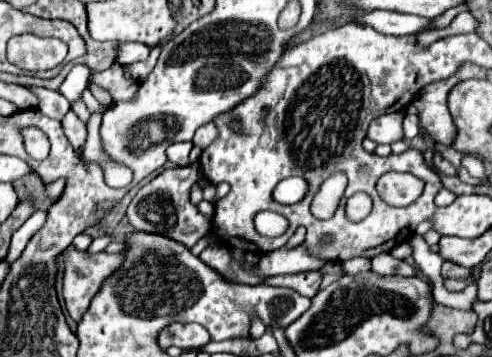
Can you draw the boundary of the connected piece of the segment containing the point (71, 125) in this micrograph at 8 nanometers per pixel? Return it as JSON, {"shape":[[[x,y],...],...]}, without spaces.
{"shape":[[[70,110],[70,112],[64,116],[64,120],[62,120],[62,128],[64,128],[64,134],[66,134],[68,142],[70,142],[70,144],[76,148],[76,152],[80,154],[82,148],[84,148],[84,144],[86,144],[86,124],[80,122],[80,120],[76,118],[76,114]]]}

